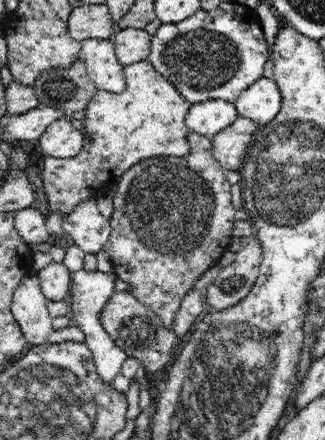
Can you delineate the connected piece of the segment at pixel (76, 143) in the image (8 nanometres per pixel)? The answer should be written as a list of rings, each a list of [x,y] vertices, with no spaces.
[[[66,118],[53,121],[37,142],[46,157],[55,159],[72,159],[80,155],[86,145],[84,134]]]

